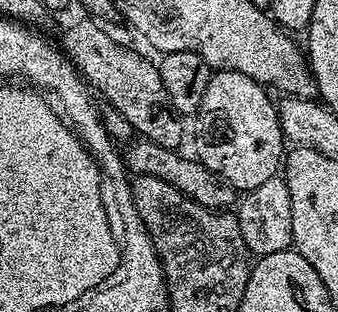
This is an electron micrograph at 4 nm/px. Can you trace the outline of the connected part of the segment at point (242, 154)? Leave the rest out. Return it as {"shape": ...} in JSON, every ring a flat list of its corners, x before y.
{"shape":[[215,70,208,81,208,89,204,89,204,101,196,116,196,158,212,169,212,173,231,183,235,192,245,193,256,189,256,185,264,185,264,181,275,178,283,166,284,140,278,108,270,95,261,83,235,71]]}

